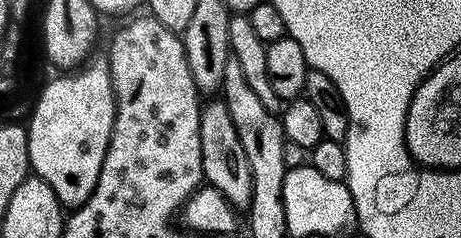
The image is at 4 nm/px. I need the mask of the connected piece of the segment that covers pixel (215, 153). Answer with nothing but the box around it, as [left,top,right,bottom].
[199,97,251,212]

